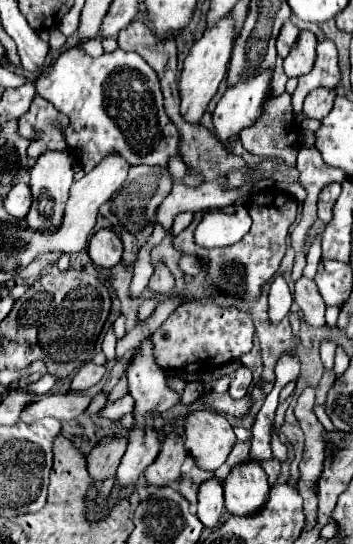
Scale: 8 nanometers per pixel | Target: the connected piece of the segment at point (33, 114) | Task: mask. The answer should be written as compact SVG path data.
M36 96L30 110L20 118L22 136L30 138L36 130L42 130L40 140L32 142L32 146L28 148L28 156L36 160L38 154L44 154L46 150L66 150L62 128L67 126L68 122L68 117L50 106L50 102Z

